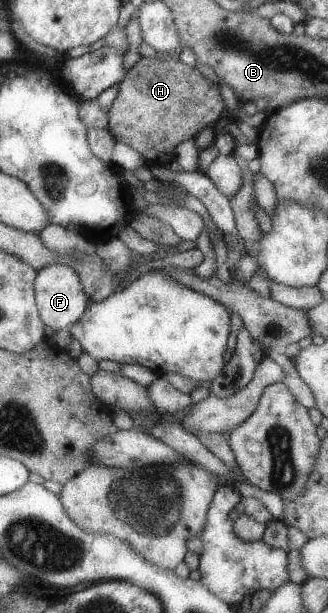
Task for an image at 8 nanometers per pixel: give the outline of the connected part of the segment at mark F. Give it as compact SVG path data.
M60 263L42 267L36 273L33 282L33 293L38 317L40 317L45 327L53 331L67 329L70 325L75 324L84 313L86 303L89 303L76 271L72 271L72 267Z

